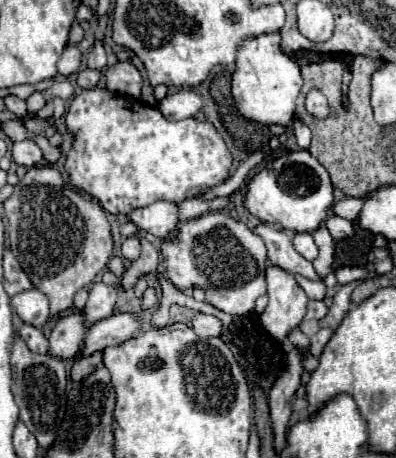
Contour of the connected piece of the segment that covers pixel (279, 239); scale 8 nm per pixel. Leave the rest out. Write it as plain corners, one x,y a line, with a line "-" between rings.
258,224
254,228
254,234
258,234
268,250
268,260
274,266
280,266
282,270
288,270
290,274
300,274
308,280
322,280
322,276
314,270
312,262
308,262
304,256
300,256
292,246
292,234
284,230
276,230
268,224

